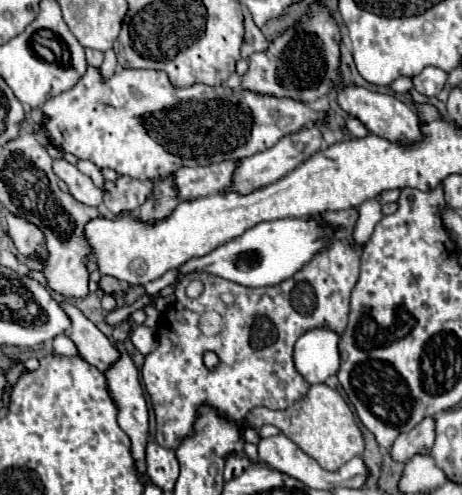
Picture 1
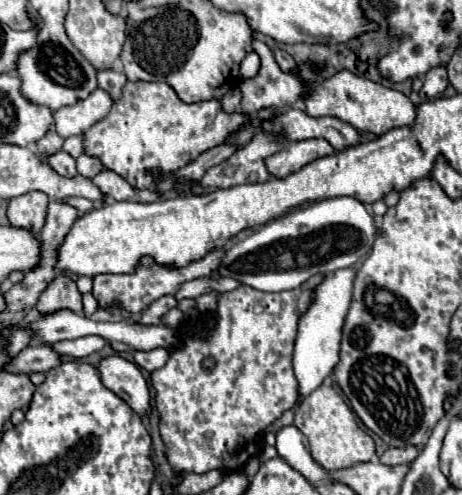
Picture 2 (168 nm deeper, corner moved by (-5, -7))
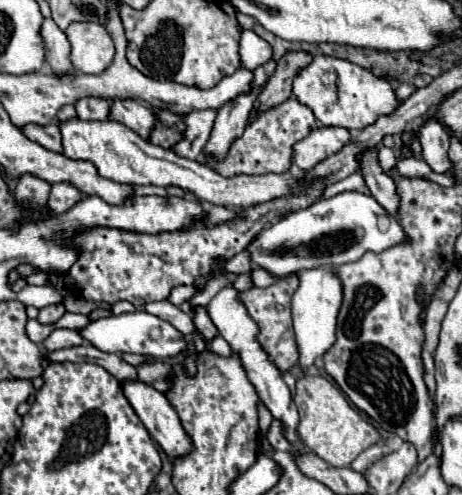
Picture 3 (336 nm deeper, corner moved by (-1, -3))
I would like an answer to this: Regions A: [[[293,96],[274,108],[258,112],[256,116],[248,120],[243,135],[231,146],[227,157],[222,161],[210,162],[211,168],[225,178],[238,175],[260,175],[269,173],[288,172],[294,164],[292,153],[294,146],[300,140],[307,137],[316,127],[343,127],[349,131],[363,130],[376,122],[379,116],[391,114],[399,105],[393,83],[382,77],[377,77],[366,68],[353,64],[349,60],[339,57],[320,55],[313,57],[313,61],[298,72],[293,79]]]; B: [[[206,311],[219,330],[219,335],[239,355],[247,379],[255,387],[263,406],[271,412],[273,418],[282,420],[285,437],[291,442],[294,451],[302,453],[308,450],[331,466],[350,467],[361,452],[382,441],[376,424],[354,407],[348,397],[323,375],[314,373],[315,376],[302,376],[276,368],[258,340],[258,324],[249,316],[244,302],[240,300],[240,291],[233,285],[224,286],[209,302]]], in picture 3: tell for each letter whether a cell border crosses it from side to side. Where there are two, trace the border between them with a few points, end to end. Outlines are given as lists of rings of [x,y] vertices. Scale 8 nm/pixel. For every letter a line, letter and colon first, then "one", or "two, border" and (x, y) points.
A: two, border (293, 95), (300, 103), (306, 105), (311, 110), (317, 124)
B: two, border (297, 375), (293, 397), (298, 415), (295, 430), (299, 440), (307, 449)

